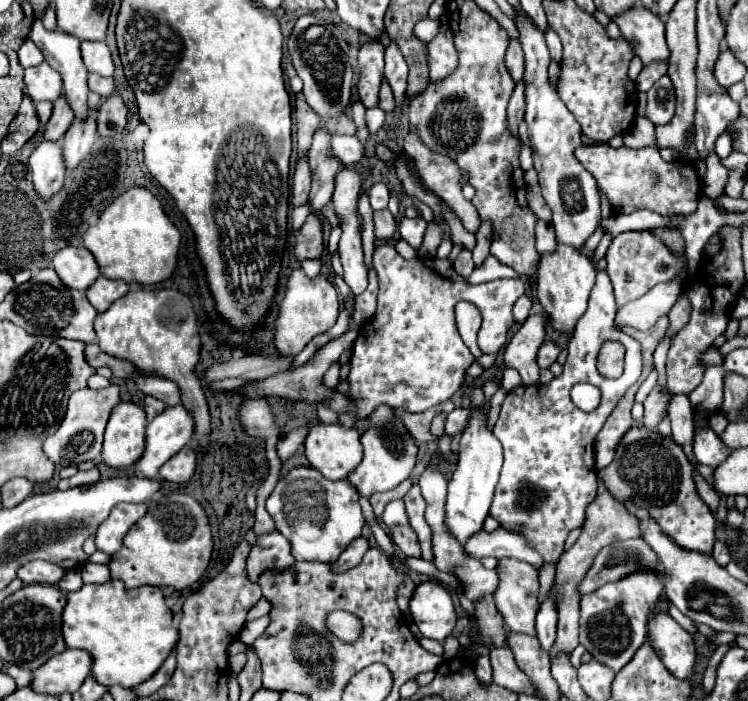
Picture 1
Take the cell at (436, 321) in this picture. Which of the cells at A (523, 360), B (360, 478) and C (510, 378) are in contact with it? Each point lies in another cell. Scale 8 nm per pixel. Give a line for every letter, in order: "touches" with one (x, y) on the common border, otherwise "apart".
A: touches (507, 341)
B: touches (380, 403)
C: apart

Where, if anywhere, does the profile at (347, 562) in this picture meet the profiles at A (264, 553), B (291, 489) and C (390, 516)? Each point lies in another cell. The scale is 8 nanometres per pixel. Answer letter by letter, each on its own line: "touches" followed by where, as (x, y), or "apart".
A: apart
B: touches (344, 549)
C: apart

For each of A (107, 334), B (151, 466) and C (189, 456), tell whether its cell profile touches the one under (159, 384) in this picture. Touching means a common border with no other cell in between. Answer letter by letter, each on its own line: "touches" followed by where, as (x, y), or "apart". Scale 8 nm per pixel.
A: touches (176, 384)
B: touches (174, 405)
C: apart

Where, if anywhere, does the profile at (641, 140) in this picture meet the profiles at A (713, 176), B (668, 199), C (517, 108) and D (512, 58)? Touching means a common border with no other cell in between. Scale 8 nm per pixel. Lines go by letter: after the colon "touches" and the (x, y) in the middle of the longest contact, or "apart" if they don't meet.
A: apart
B: touches (639, 147)
C: apart
D: apart

